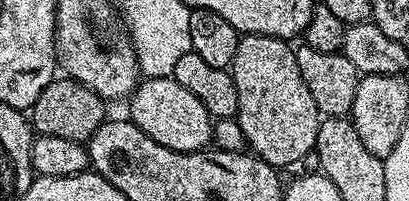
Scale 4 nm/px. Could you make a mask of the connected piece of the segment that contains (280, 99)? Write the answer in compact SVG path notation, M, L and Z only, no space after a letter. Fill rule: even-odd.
M242 35L237 42L231 71L235 92L239 94L235 118L239 122L239 130L243 130L243 138L252 155L258 156L272 168L284 170L288 164L299 163L308 152L310 155L316 149L323 117L315 106L315 98L311 98L311 90L307 90L307 82L303 82L303 74L299 74L297 54L290 41L281 40L277 36Z

